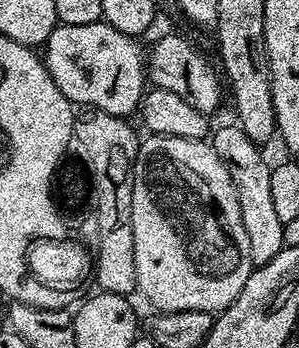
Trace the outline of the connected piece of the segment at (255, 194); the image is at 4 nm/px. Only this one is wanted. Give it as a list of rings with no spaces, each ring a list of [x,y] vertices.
[[[231,122],[224,128],[219,128],[210,133],[209,143],[215,153],[225,162],[229,170],[229,178],[233,178],[233,186],[237,190],[237,198],[241,206],[241,222],[245,222],[245,234],[249,238],[249,258],[252,265],[258,266],[277,258],[283,246],[283,223],[277,218],[273,207],[273,197],[269,178],[272,165],[262,156],[260,145],[254,144],[240,128],[238,123]]]

